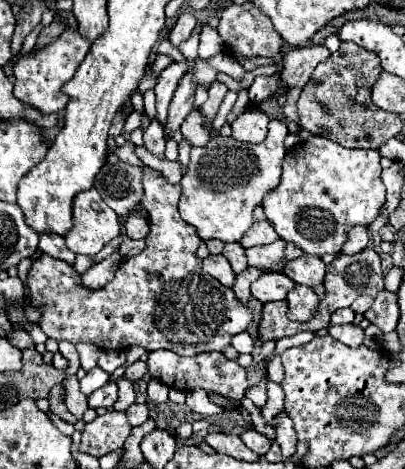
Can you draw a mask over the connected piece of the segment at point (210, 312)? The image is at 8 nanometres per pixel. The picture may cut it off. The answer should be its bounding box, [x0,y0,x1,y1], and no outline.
[29,167,253,355]

